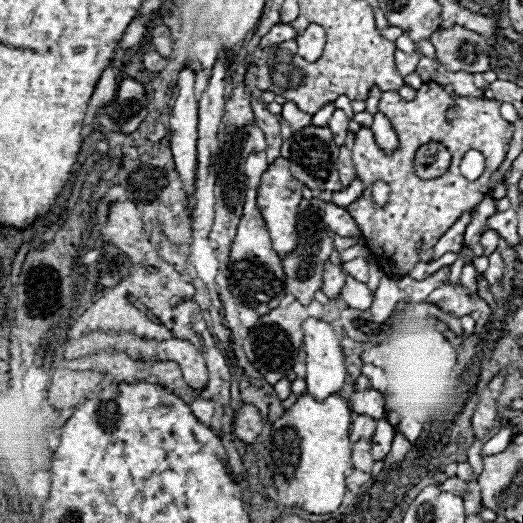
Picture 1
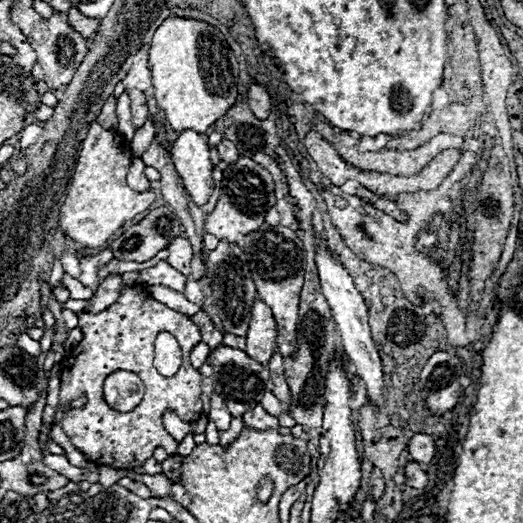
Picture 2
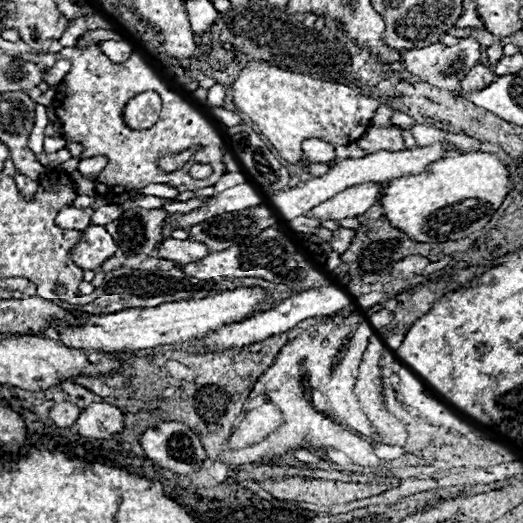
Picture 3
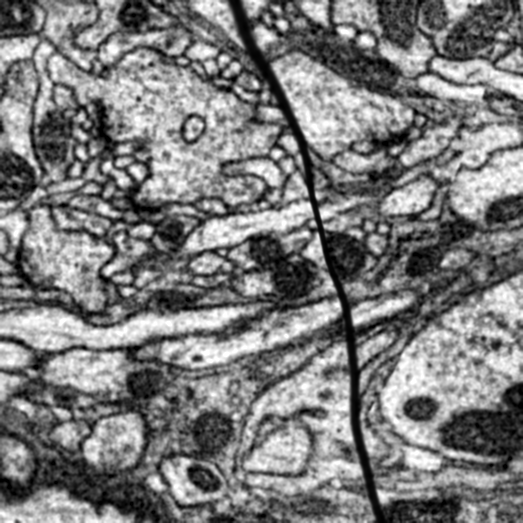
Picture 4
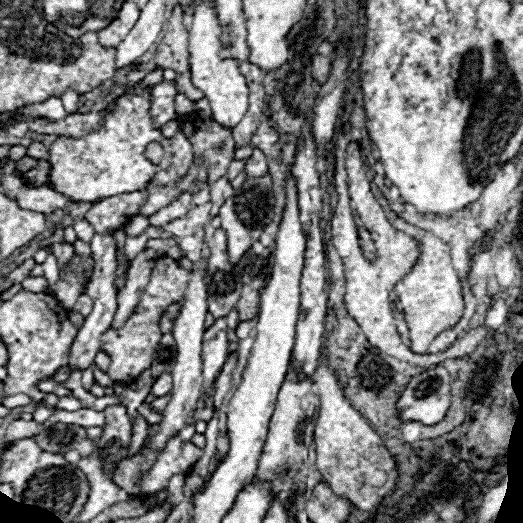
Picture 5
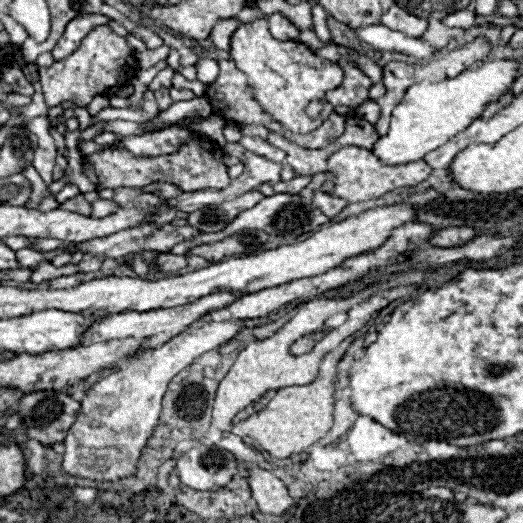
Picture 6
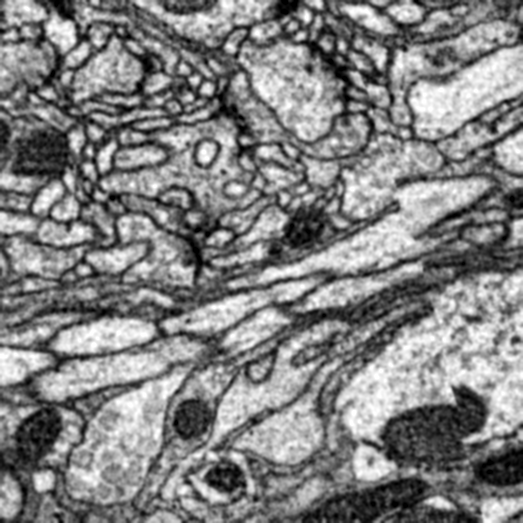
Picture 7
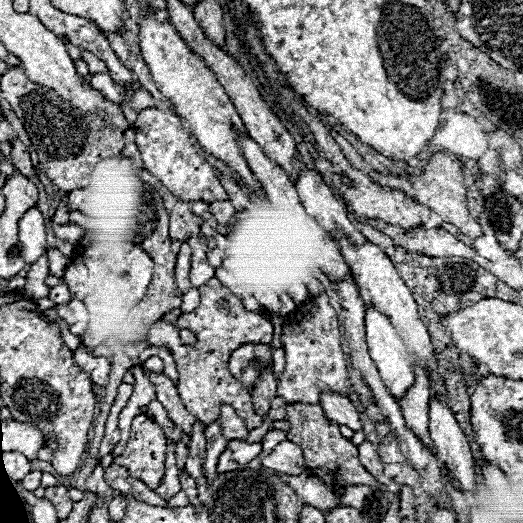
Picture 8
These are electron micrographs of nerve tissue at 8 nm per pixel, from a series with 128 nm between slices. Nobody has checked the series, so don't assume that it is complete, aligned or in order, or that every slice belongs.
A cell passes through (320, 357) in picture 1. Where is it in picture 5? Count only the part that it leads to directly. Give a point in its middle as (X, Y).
(222, 82)

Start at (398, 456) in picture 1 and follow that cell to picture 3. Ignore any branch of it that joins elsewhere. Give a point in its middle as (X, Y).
(382, 120)

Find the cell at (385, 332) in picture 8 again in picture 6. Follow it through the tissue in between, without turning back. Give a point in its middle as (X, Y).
(53, 330)

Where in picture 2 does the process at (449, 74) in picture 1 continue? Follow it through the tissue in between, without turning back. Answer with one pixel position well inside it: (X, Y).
(108, 475)

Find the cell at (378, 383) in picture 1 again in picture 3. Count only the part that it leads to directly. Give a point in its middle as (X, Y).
(315, 151)

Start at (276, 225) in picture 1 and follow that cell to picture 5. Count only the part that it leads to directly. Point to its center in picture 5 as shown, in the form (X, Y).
(215, 354)

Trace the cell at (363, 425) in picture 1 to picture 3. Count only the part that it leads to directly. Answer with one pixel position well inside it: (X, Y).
(342, 153)

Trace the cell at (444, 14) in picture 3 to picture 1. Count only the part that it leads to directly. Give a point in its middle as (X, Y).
(520, 483)

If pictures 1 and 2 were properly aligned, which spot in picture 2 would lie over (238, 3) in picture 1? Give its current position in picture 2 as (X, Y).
(342, 518)

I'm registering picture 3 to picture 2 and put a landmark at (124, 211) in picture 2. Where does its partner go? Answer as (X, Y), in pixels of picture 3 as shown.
(286, 140)

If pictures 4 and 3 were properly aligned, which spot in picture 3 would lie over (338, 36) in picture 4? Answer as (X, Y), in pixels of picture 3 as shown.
(295, 29)

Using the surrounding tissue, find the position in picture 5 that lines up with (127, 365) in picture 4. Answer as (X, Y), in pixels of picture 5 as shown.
(281, 448)

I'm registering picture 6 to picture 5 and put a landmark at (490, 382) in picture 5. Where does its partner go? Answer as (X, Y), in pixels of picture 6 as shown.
(230, 510)

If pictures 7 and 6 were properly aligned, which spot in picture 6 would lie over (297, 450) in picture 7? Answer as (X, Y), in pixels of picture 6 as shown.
(297, 434)

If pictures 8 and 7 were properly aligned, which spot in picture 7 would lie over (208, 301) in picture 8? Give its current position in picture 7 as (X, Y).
(240, 177)

